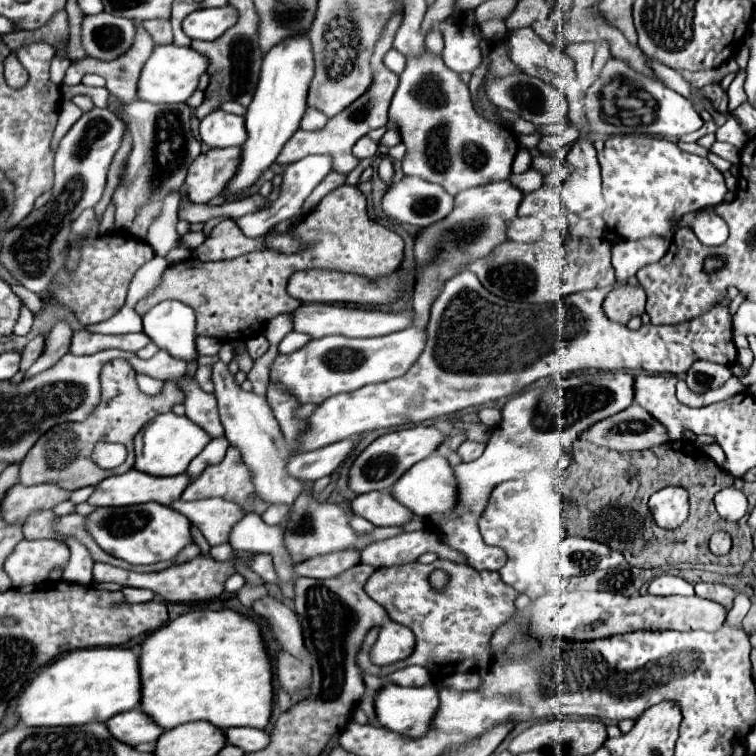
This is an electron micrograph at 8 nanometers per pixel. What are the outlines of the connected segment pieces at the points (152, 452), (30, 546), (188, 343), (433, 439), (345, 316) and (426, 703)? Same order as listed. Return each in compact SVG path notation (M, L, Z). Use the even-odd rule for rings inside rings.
M171 411L157 415L135 437L135 469L155 477L173 477L185 473L189 461L197 457L209 441L211 437L187 417L179 417Z
M23 539L4 562L4 571L16 577L16 587L45 581L47 571L63 567L69 561L69 549L53 539Z
M163 301L143 315L143 331L173 357L191 361L195 353L195 315L179 301Z
M411 427L411 429L399 429L393 433L387 433L379 439L375 439L351 465L347 485L355 493L369 493L375 489L389 489L411 465L417 461L429 457L439 443L443 443L445 437L435 427Z
M301 305L295 313L291 313L293 331L305 333L311 339L321 339L327 335L343 335L343 337L381 337L405 329L411 325L413 313L383 313L371 309L355 309L345 305Z
M389 681L383 683L381 689L375 691L373 695L373 705L375 705L375 715L379 725L403 733L407 737L421 737L425 735L425 731L429 729L429 723L437 711L439 705L439 697L437 697L437 689L425 685L425 687L401 687L401 685L393 685Z

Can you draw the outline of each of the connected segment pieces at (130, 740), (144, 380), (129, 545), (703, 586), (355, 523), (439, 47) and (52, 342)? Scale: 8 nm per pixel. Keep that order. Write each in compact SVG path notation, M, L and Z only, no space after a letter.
M139 709L117 713L109 721L105 721L105 725L115 739L131 747L139 743L153 743L163 733L163 729L151 723L151 719Z
M136 374L136 381L139 389L147 395L157 395L163 387L162 381L143 374Z
M143 503L129 507L97 507L93 513L85 517L85 529L103 551L131 565L171 561L187 543L193 541L189 533L189 519L173 511L171 507L159 503Z
M697 583L695 585L695 595L707 597L711 601L717 601L717 603L725 605L725 609L731 609L735 591L727 585L721 585L721 583Z
M351 515L351 527L355 529L355 533L359 533L359 535L367 535L367 533L371 533L375 527L373 527L373 523L369 523L369 521L365 521L365 519L359 519L357 515Z
M433 29L427 33L425 37L425 45L433 51L433 53L441 53L443 51L443 35L439 29Z
M57 323L53 327L53 331L45 337L45 347L41 357L27 369L25 379L35 377L41 371L47 371L49 367L53 367L65 353L69 353L69 339L71 339L73 331L67 323Z

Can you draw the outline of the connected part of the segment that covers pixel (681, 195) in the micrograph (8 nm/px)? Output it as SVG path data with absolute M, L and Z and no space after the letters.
M611 135L605 141L603 151L597 153L601 165L602 197L607 207L601 217L608 231L617 233L623 239L637 241L645 237L673 237L677 221L689 211L697 211L705 205L715 205L723 201L727 193L723 173L709 161L687 151L681 151L675 141L659 139L651 135Z

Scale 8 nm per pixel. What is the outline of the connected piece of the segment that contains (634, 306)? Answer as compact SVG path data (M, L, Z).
M627 283L627 285L615 287L605 297L603 309L609 315L609 319L613 319L617 323L627 323L631 317L645 313L645 303L647 303L645 289L639 285Z

